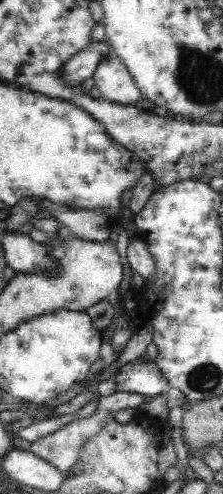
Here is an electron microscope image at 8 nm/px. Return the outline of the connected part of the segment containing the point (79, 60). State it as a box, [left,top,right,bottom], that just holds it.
[61,41,107,86]

